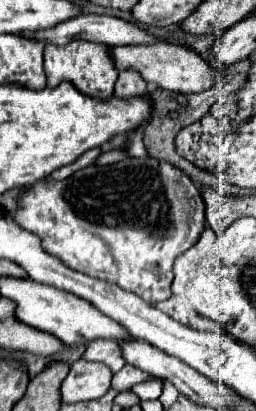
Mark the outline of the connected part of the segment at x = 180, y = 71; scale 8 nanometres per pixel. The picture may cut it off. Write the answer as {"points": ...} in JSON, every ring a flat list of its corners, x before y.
{"points":[[151,43,151,45,121,45,121,47,109,47,109,55,113,57,115,69,131,69,141,73,141,77,147,83,153,83,167,91,177,93,201,93,209,89,217,81,217,71,211,69,195,51,179,45,169,43]]}

